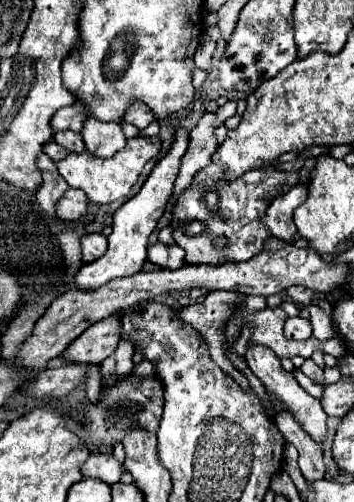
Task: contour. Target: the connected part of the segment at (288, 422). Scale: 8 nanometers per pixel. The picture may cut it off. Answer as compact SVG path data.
M274 407L274 413L276 413L274 421L278 429L282 431L284 439L292 443L300 453L298 465L306 481L324 479L326 471L324 471L324 461L322 461L322 445L314 443L314 439L310 439L310 435L306 435L306 431L302 431L298 423L294 423L294 415L286 415L286 411L278 411L278 407Z

